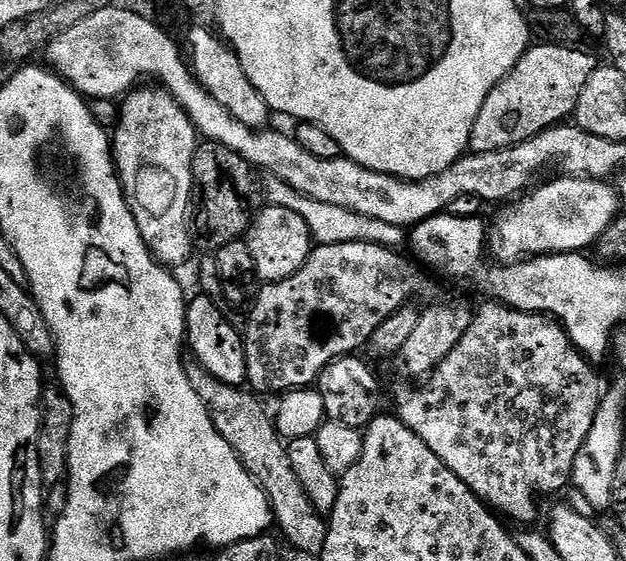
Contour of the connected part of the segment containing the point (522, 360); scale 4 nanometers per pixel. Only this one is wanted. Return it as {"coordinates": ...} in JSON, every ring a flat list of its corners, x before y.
{"coordinates":[[485,302,485,305,480,309,476,309,471,326,467,330,467,334,463,334,463,338,459,338,459,346,455,346,455,350,451,350,451,354,447,354,447,358,443,358,443,362,439,362,439,366,433,369,429,373,427,379,424,381,425,384,422,388,401,388,397,392,397,409,395,409,396,415,401,419,404,424,409,427,415,434,419,434,419,438,423,438,423,442,427,442,427,446,431,446,431,450,436,454,439,459,452,470,453,473,459,479,461,479,468,488,476,494,476,496,481,497,485,501,486,505,490,509,496,510,502,517,510,516,513,520,518,520,521,526,529,526,533,519,537,516,537,496,549,496,552,492,561,492,566,487,570,487,571,481,573,479,573,463,575,458,579,454,579,450,583,446,583,442,587,442,587,434,591,434,591,426,595,422,595,414,599,410,601,405,601,398,603,395,603,389,601,389,601,376,593,368,594,365,591,363,589,357,581,355,576,348,573,347,573,343,569,341,569,336,565,333,565,329,561,327,558,321,550,318,545,314,538,314,535,312,520,312,514,308,508,308,506,304,499,304,496,302]]}

